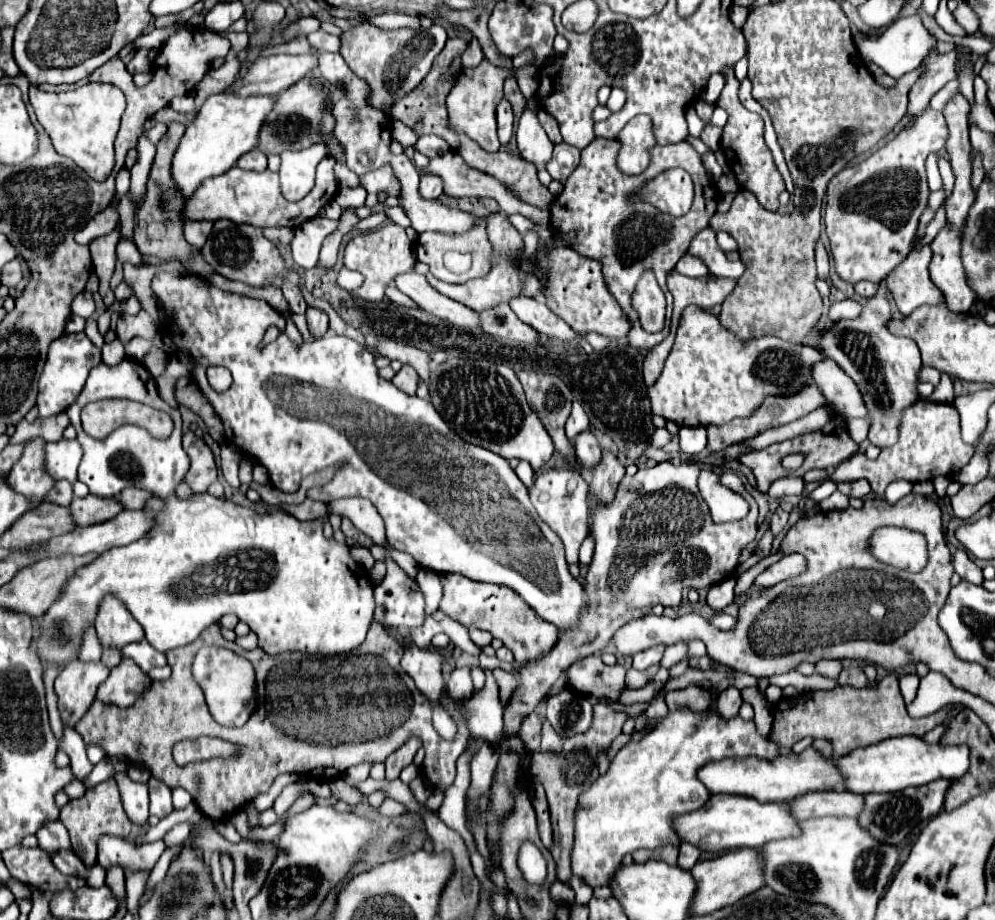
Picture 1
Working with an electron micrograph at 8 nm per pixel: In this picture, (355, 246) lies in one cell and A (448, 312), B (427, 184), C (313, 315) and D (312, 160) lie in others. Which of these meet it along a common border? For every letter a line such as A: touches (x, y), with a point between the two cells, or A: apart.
A: touches (401, 274)
B: apart
C: apart
D: apart

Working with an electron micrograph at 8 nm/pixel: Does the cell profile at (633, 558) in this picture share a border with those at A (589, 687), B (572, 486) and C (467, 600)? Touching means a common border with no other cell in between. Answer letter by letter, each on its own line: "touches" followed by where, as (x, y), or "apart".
A: touches (581, 658)
B: touches (588, 521)
C: touches (544, 655)

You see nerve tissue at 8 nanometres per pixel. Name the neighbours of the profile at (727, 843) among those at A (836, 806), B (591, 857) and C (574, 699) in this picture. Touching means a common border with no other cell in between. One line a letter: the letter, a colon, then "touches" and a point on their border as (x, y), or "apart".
A: touches (793, 812)
B: touches (687, 813)
C: apart

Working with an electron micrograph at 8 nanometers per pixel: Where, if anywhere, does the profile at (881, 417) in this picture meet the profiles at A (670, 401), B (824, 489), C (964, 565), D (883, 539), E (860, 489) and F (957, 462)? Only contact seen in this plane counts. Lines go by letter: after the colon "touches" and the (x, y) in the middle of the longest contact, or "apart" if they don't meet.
A: touches (820, 351)
B: apart
C: apart
D: apart
E: apart
F: touches (898, 426)

